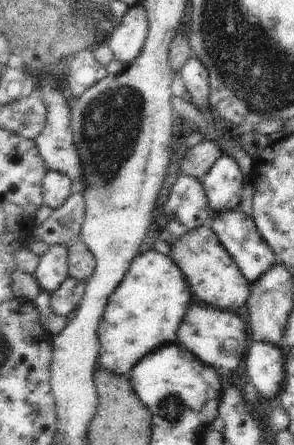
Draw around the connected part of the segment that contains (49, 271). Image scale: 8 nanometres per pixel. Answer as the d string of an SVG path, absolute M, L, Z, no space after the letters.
M67 245L53 246L42 256L35 275L41 282L43 292L52 296L71 277L70 256L71 250Z

